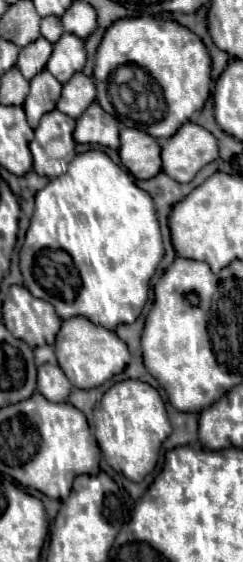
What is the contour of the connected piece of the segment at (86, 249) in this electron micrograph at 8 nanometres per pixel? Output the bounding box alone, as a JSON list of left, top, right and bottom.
[19,150,165,330]

